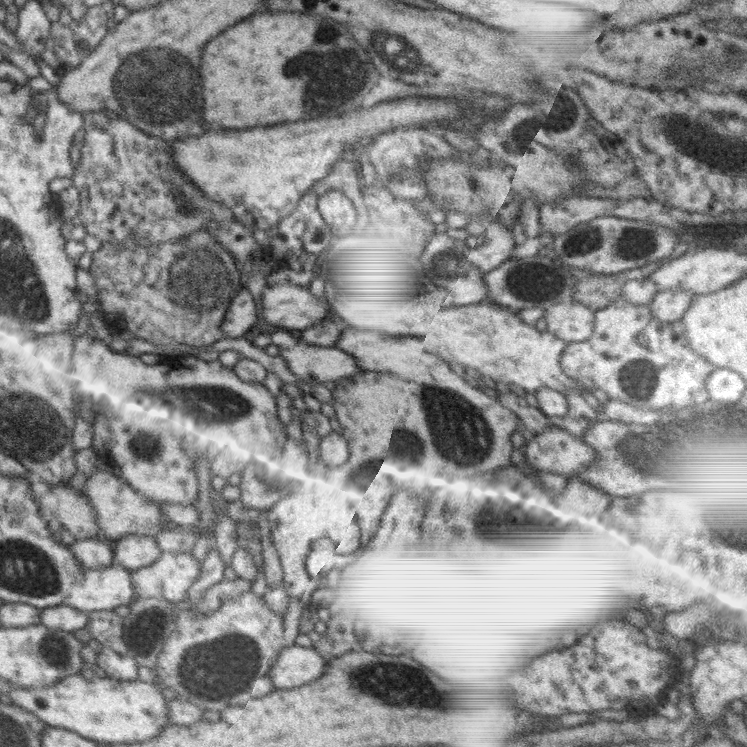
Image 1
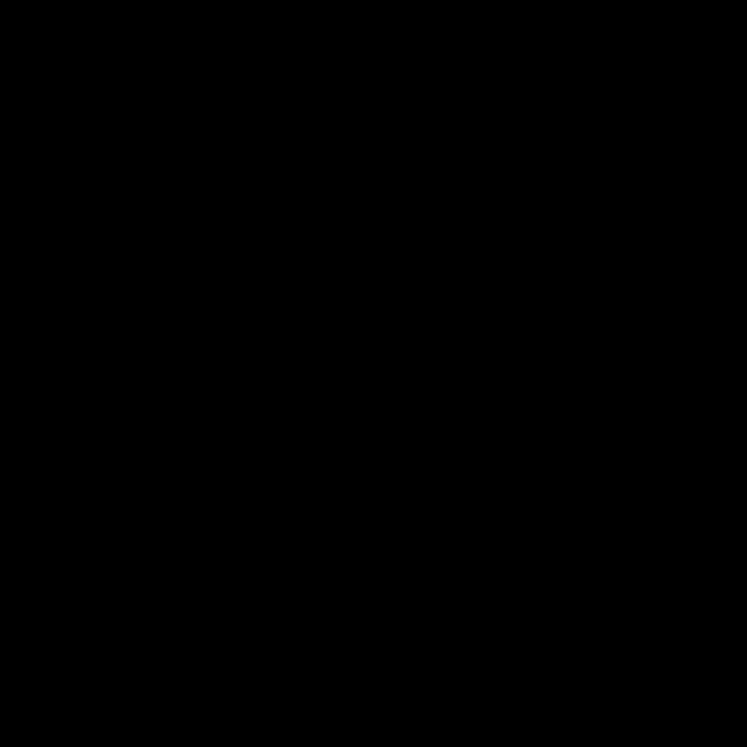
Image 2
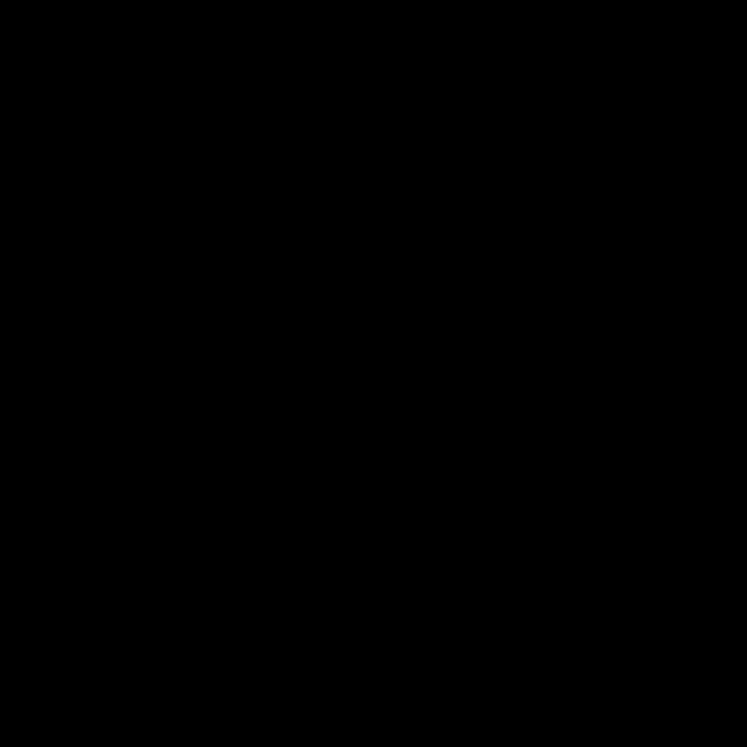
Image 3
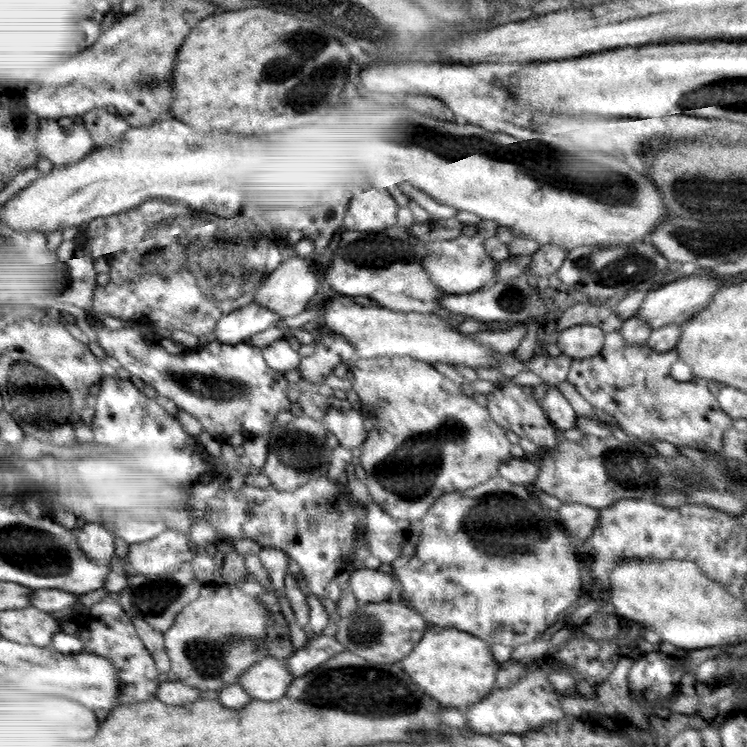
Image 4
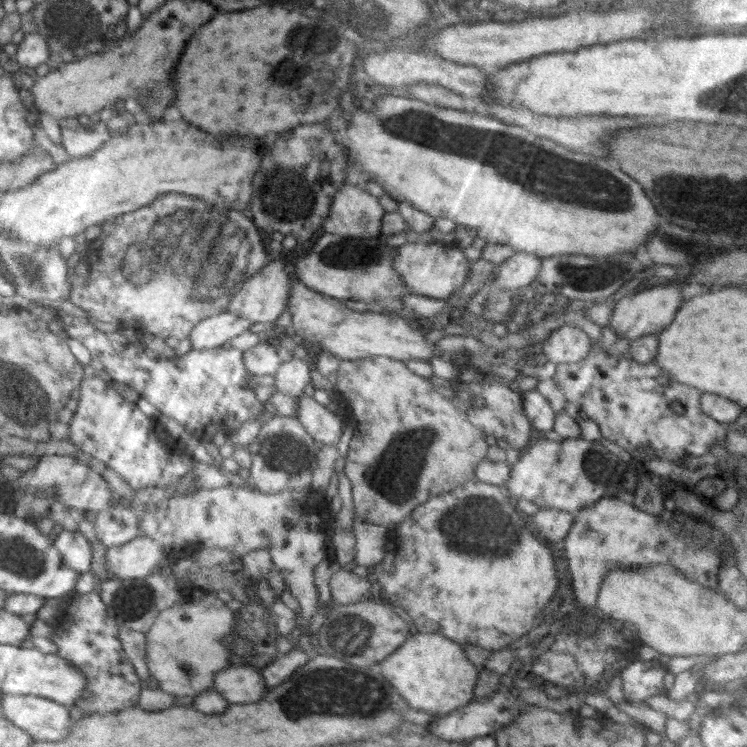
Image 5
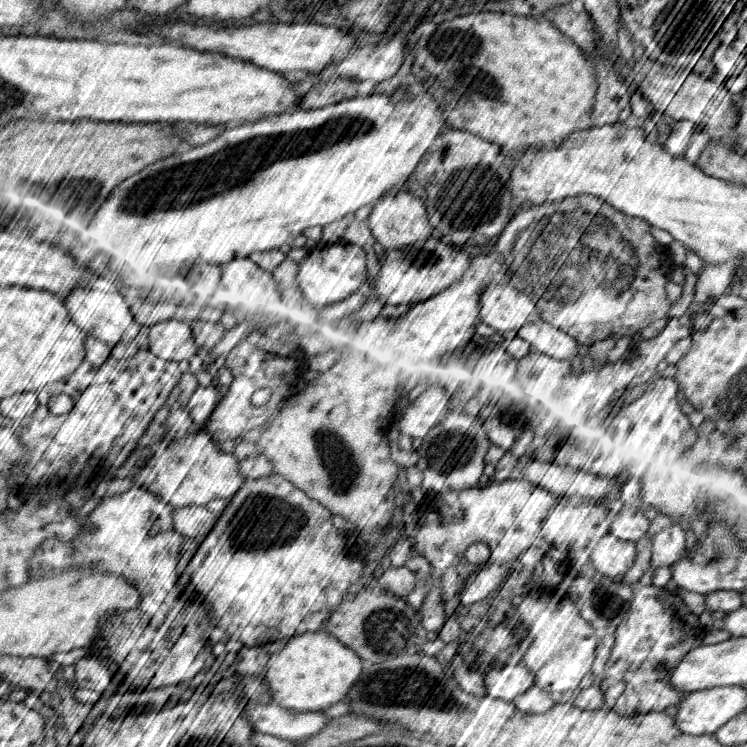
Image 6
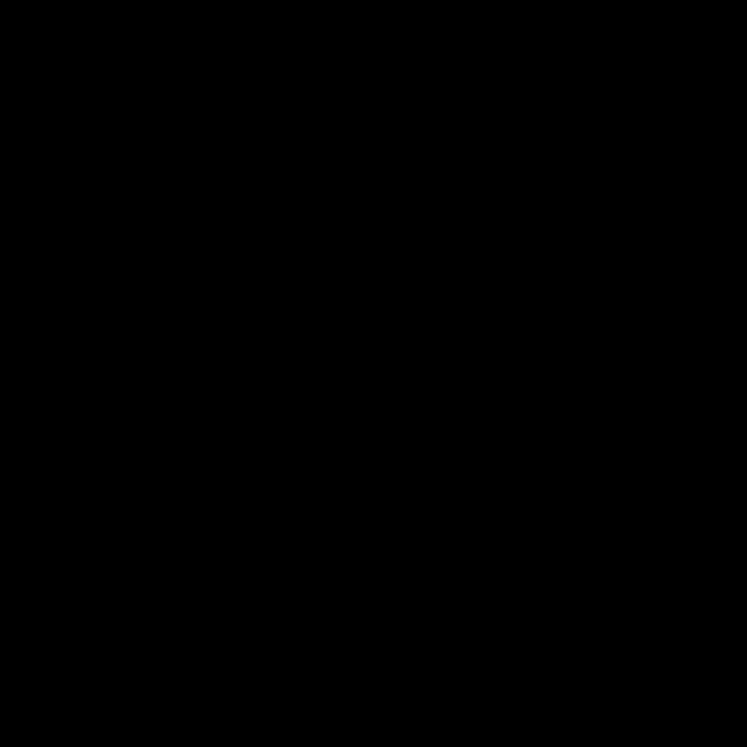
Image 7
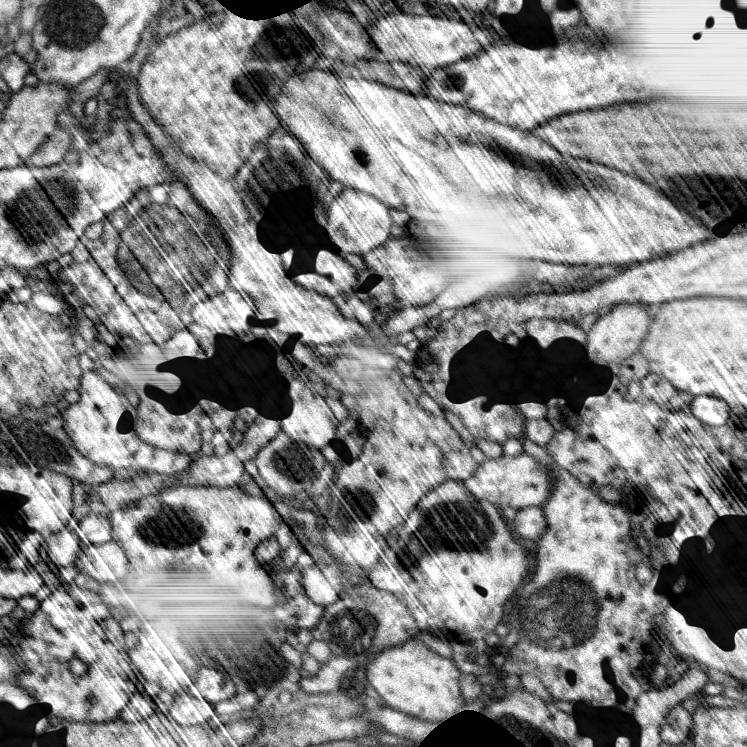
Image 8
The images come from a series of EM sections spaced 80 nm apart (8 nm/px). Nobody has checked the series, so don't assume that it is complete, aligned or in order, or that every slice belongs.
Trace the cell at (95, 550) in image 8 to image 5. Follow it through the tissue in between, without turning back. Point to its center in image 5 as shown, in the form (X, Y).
(140, 559)

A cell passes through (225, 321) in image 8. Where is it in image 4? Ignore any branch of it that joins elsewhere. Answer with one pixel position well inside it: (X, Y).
(287, 291)

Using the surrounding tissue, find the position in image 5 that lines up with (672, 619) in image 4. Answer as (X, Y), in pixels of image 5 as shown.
(655, 622)

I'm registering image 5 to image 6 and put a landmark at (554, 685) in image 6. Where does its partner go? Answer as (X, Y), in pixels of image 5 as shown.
(183, 689)

